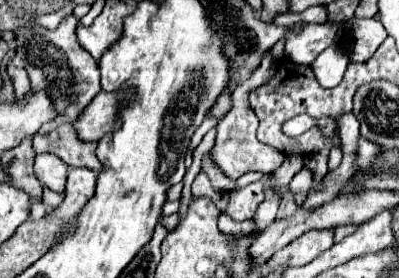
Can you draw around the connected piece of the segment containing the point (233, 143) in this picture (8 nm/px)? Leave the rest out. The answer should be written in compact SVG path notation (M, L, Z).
M270 49L262 55L260 65L252 71L252 75L244 81L240 81L234 91L232 91L232 109L226 113L226 117L218 123L218 137L216 137L216 145L212 149L212 157L214 161L222 167L222 171L230 177L230 179L238 179L240 175L248 173L248 171L262 171L262 173L274 173L282 161L284 161L284 153L274 151L272 147L266 147L262 143L258 143L256 139L256 127L258 127L258 117L252 111L250 103L248 103L248 95L262 87L264 83L270 81L270 77L278 71L278 61L272 57Z

